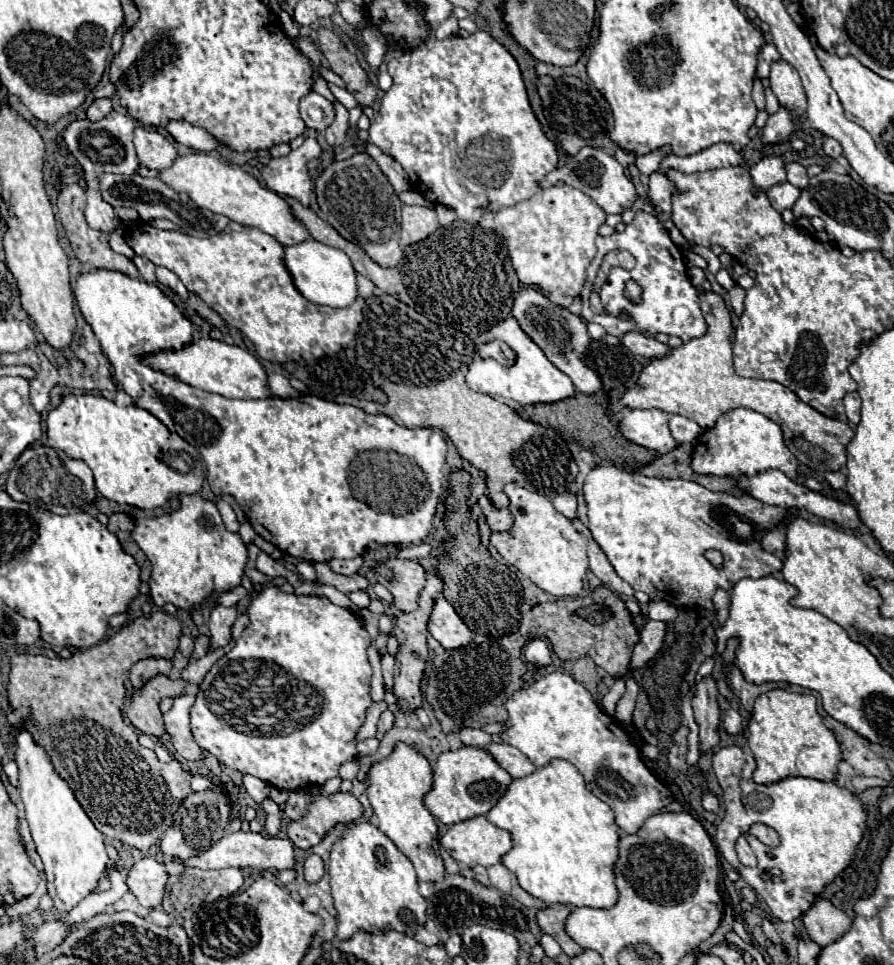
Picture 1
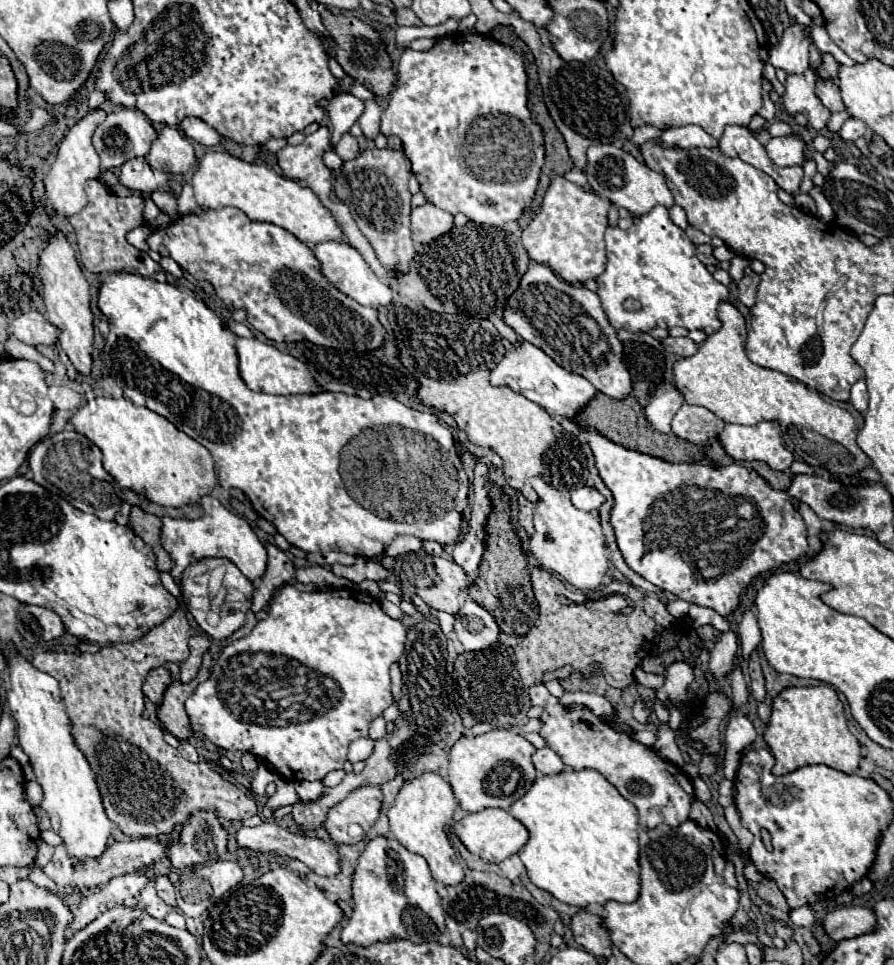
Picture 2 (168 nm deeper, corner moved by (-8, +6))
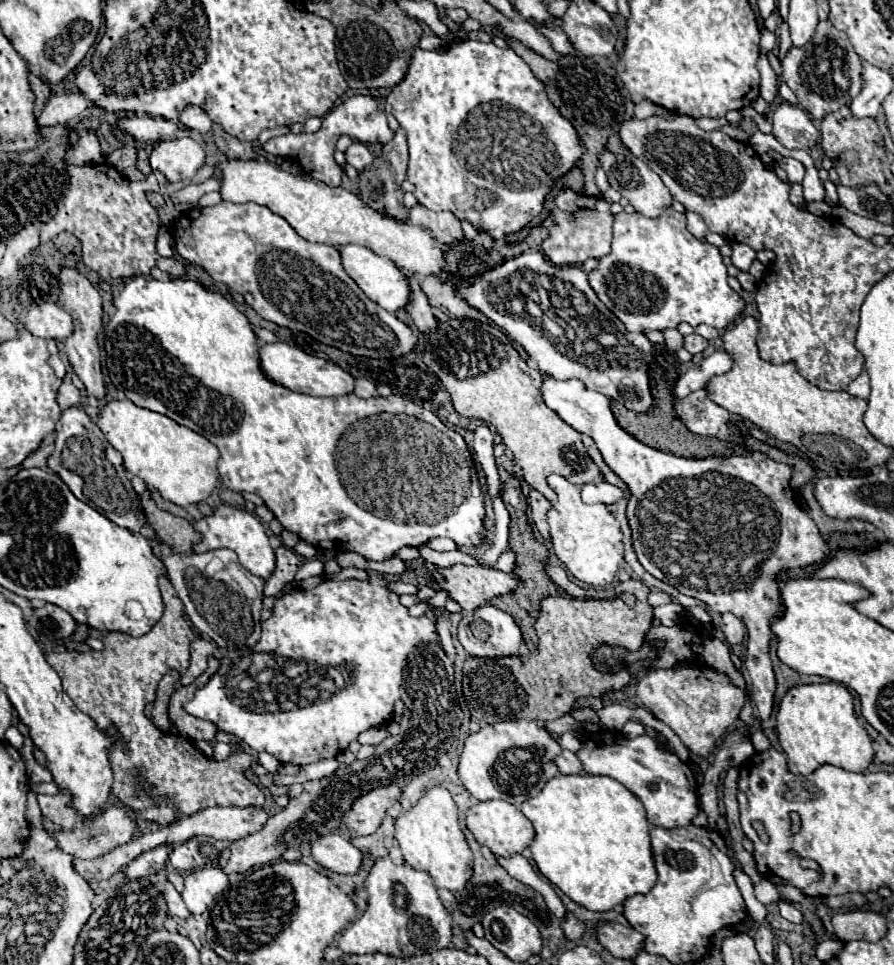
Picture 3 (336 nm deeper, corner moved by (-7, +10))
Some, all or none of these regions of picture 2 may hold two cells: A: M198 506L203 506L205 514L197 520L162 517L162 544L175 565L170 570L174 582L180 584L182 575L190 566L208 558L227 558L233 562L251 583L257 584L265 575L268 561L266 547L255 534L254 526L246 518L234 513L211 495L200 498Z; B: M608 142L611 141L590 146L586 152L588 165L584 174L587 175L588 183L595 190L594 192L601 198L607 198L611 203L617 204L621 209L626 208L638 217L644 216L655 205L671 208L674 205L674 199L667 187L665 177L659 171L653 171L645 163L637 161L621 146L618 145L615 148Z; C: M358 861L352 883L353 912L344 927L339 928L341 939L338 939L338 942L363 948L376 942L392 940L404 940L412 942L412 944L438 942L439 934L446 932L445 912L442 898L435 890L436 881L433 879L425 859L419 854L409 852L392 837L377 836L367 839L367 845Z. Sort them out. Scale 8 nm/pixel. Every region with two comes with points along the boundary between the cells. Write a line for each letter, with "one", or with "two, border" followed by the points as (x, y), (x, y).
A: one
B: one
C: one

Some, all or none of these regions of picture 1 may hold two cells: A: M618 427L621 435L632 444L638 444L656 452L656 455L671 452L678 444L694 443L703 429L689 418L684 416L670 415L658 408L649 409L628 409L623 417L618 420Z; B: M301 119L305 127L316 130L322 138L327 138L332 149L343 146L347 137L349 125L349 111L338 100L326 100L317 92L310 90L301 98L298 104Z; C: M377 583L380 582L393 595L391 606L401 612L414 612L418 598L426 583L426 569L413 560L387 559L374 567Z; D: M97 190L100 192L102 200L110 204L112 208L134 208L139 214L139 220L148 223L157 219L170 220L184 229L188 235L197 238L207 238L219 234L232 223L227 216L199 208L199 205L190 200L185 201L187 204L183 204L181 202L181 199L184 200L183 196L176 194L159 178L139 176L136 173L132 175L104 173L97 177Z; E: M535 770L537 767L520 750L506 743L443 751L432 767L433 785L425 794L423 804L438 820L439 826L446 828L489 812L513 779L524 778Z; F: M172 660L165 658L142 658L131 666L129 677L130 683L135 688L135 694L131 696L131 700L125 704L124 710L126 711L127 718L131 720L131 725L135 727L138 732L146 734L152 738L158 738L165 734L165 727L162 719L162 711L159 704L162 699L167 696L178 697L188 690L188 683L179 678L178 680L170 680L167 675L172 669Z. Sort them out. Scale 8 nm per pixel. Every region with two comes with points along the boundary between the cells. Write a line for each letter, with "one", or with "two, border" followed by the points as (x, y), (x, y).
A: two, border (670, 415), (668, 427), (670, 434), (678, 443)
B: two, border (332, 103), (334, 116), (322, 135)
C: one
D: one
E: two, border (482, 749), (498, 763), (513, 778)
F: two, border (166, 675), (157, 673), (135, 689)

